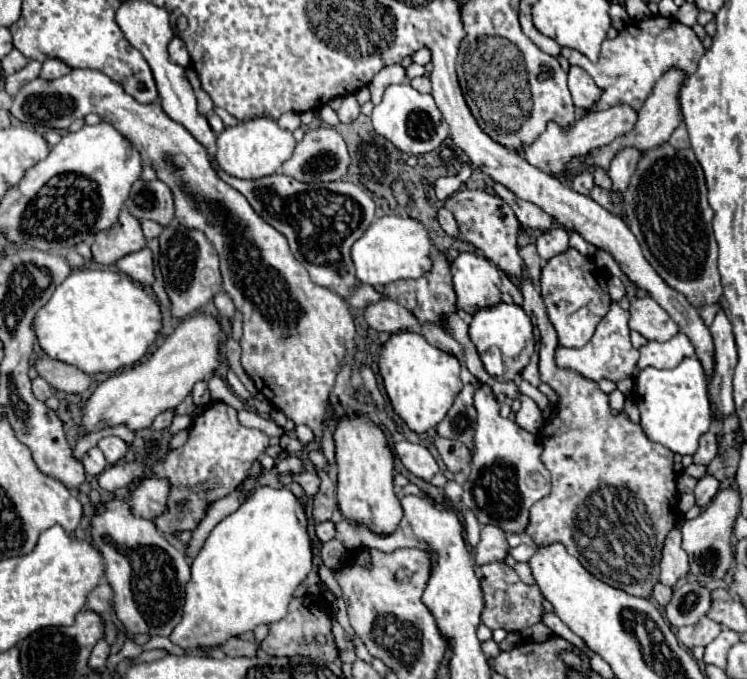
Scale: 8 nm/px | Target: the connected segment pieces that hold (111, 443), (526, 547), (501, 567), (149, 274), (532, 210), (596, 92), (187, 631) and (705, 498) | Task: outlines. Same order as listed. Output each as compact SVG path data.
M108 436L108 438L102 438L98 442L98 448L104 452L108 464L116 464L118 460L124 458L124 454L128 450L128 444L118 436Z
M524 542L524 544L516 546L516 548L512 548L510 554L512 554L512 558L514 558L516 562L526 562L526 560L534 554L534 546L528 544L528 542Z
M492 562L486 566L474 566L474 572L480 580L482 594L484 594L484 610L482 610L482 622L490 628L502 628L508 632L522 632L524 628L530 628L538 622L542 622L544 606L542 606L542 592L538 586L524 584L516 572L506 566L504 562Z
M142 248L134 254L128 254L126 258L120 258L116 262L118 270L128 274L132 280L150 286L154 282L154 264L152 264L152 250Z
M498 182L494 184L494 190L514 210L514 214L516 214L516 218L518 218L518 222L522 226L536 228L536 230L548 230L552 226L552 218L542 208L538 208L536 204L526 202L526 200L520 200L518 196L514 196L510 190L506 190Z
M572 66L568 72L568 88L572 92L572 100L576 108L592 108L598 100L602 90L594 84L590 74L578 66Z
M256 486L240 508L210 532L192 562L184 616L170 640L184 650L210 648L258 624L278 622L286 616L296 586L310 570L312 546L302 502L288 488Z
M704 476L704 478L700 478L698 484L696 484L696 488L694 488L696 504L698 504L700 508L708 506L716 492L718 492L718 480L716 480L714 476Z

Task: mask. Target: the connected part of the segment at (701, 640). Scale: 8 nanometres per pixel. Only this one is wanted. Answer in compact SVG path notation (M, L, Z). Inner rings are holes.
M702 618L702 622L698 622L694 626L678 628L676 636L686 648L694 648L694 646L708 646L720 634L720 630L722 628L718 622L714 622L710 618Z

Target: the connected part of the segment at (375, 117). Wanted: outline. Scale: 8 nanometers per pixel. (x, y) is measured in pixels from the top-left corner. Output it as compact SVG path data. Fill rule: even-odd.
M408 82L388 86L382 102L372 112L372 126L378 134L388 138L398 150L406 154L426 154L442 146L448 136L448 124L442 118L434 98L430 94L420 94Z

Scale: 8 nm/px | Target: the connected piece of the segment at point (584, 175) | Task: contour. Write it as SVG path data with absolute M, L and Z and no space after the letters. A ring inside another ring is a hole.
M584 170L584 172L580 172L580 174L576 174L572 178L572 188L576 192L580 192L580 194L590 194L592 186L594 186L594 180L592 180L592 172L590 170Z

